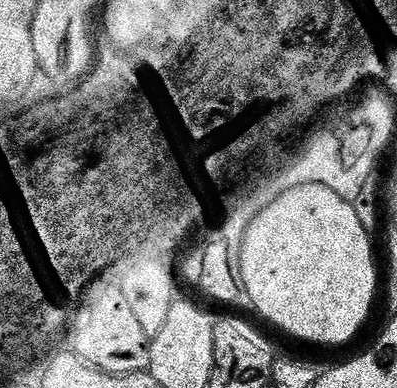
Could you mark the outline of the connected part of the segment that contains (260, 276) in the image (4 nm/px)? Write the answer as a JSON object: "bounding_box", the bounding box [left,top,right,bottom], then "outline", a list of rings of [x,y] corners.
{"bounding_box":[239,185,377,347],"outline":[[[299,185],[290,191],[284,191],[267,209],[256,212],[252,216],[249,228],[244,228],[241,237],[239,254],[241,256],[241,285],[245,288],[248,302],[253,302],[253,307],[269,323],[274,323],[281,331],[286,331],[289,335],[294,335],[297,339],[302,339],[305,343],[322,343],[325,347],[341,347],[344,343],[349,343],[361,331],[361,326],[369,319],[369,314],[373,311],[373,298],[377,295],[377,267],[373,264],[373,243],[371,235],[363,227],[359,216],[356,213],[354,204],[348,199],[339,197],[331,189],[323,185]]]}

